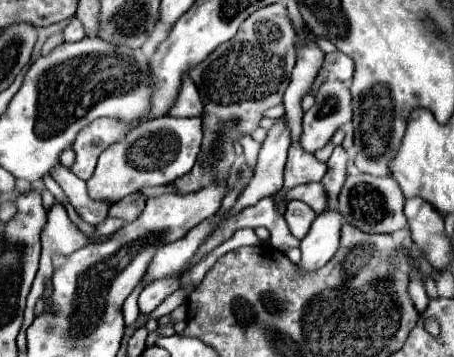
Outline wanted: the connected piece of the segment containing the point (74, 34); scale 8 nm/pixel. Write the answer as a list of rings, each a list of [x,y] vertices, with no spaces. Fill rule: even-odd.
[[[74,17],[72,21],[70,21],[70,25],[62,31],[62,35],[64,35],[64,41],[66,43],[72,43],[72,41],[80,41],[80,39],[84,39],[86,37],[86,33],[84,33],[84,27],[82,27],[82,23]]]

